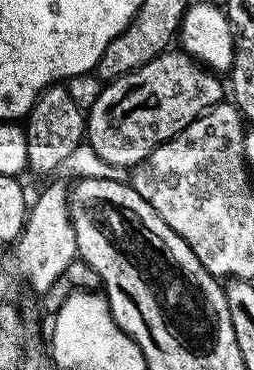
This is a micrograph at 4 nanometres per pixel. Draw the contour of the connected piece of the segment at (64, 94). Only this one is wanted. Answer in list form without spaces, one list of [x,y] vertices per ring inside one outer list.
[[[64,84],[49,85],[37,96],[28,117],[24,118],[23,128],[27,139],[28,168],[37,173],[49,173],[57,169],[87,137],[87,113],[77,106],[77,101],[65,90]]]

